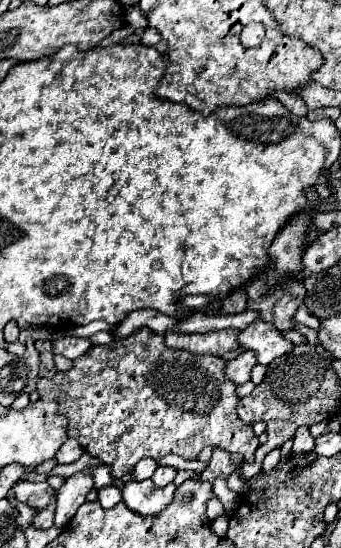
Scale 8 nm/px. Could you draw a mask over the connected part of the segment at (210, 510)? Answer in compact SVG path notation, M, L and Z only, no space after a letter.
M211 494L211 498L207 500L207 516L209 516L209 520L215 520L215 518L219 518L223 514L225 514L225 508L223 508L221 500L215 494Z

